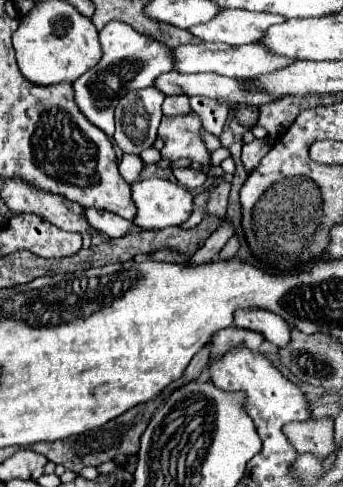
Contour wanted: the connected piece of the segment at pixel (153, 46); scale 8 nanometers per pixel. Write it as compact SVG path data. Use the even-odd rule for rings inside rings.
M109 21L99 33L99 39L103 47L101 61L89 73L83 73L73 83L73 87L75 87L75 101L83 111L83 115L93 125L97 125L107 137L113 137L113 131L115 131L113 109L117 105L117 99L121 99L119 93L151 87L159 75L175 69L175 59L173 59L171 47L167 47L157 39L137 33L131 25L123 21Z

